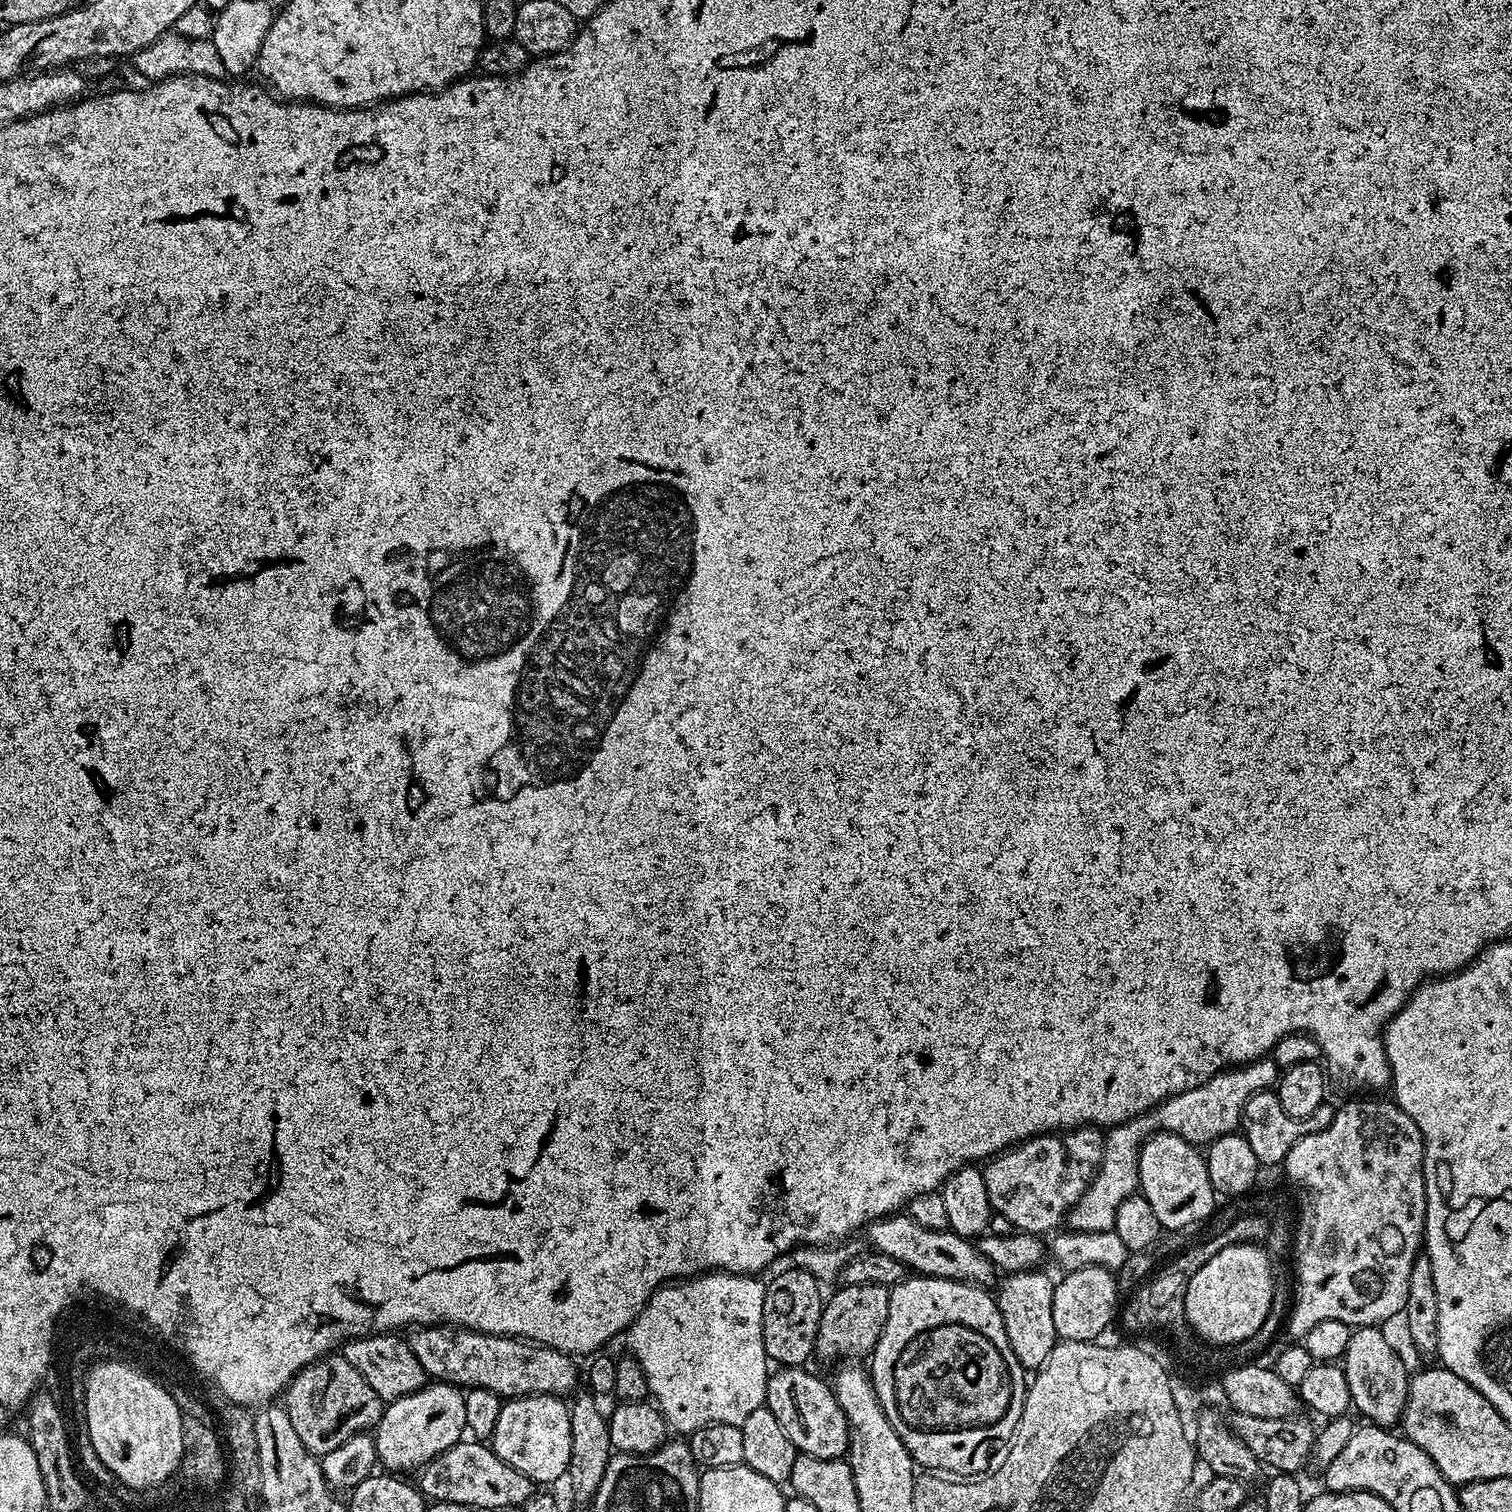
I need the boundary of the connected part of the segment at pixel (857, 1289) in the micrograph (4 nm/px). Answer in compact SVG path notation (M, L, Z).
M844 1284L833 1294L827 1297L824 1312L820 1316L820 1325L816 1335L815 1355L824 1360L836 1360L841 1358L864 1358L876 1347L878 1338L886 1326L888 1317L888 1294L889 1289L883 1284Z

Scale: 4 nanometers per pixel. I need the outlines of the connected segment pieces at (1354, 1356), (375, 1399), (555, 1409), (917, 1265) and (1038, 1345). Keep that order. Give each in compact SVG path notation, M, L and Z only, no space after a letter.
M1376 1326L1355 1329L1342 1357L1346 1383L1350 1386L1352 1408L1365 1416L1365 1421L1376 1426L1396 1426L1401 1423L1408 1401L1410 1371L1404 1360L1392 1349L1392 1344Z
M329 1354L313 1364L307 1364L289 1380L282 1396L282 1407L290 1414L290 1423L298 1433L298 1438L302 1438L302 1446L306 1446L306 1450L319 1458L330 1450L338 1450L338 1446L342 1446L342 1442L346 1442L351 1436L375 1429L386 1404L378 1394L374 1394L370 1382L366 1382L366 1378L362 1378L362 1374L358 1374L358 1370L354 1370L354 1366L344 1360L343 1355Z
M513 1396L505 1399L500 1406L498 1424L490 1437L492 1452L537 1485L552 1486L548 1484L554 1483L559 1476L561 1479L567 1473L570 1462L570 1408L564 1403L558 1396Z
M893 1214L883 1216L880 1220L874 1220L867 1225L868 1240L873 1249L882 1254L890 1254L890 1258L894 1258L898 1262L902 1262L905 1269L911 1270L913 1273L922 1276L933 1276L934 1278L942 1278L943 1280L957 1280L963 1284L979 1284L981 1286L992 1286L997 1283L998 1269L992 1265L986 1258L986 1254L982 1254L982 1250L969 1237L959 1236L953 1232L951 1228L946 1230L926 1230L926 1226L918 1226L918 1222L914 1222L914 1218L907 1214Z
M1033 1270L1031 1272L1013 1272L1011 1274L1005 1275L1003 1279L999 1281L998 1289L999 1288L1000 1292L997 1291L995 1293L996 1305L998 1306L998 1310L1004 1319L1004 1325L1006 1326L1006 1338L1010 1342L1010 1350L1014 1350L1014 1354L1018 1358L1018 1362L1024 1367L1024 1369L1039 1370L1039 1368L1042 1367L1043 1364L1050 1358L1050 1350L1054 1350L1054 1346L1056 1343L1058 1343L1058 1337L1056 1335L1056 1331L1054 1330L1054 1290L1056 1289L1056 1286L1053 1277L1048 1277L1047 1274L1044 1273L1044 1270Z

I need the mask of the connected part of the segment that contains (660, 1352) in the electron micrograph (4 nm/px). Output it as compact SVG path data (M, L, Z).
M709 1270L695 1278L684 1278L679 1282L669 1282L663 1288L657 1288L652 1297L644 1304L644 1309L636 1316L636 1321L626 1329L628 1336L627 1351L635 1356L636 1361L646 1373L646 1382L651 1399L660 1409L669 1429L676 1434L691 1434L707 1424L741 1424L753 1410L765 1407L766 1386L770 1375L770 1361L764 1349L762 1338L762 1306L764 1305L765 1281L752 1274L743 1272L725 1272Z

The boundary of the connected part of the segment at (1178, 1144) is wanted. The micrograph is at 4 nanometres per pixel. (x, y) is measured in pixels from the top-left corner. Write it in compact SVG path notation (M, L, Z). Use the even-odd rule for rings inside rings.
M1156 1130L1149 1135L1140 1147L1140 1186L1139 1191L1154 1209L1161 1229L1188 1228L1200 1224L1216 1208L1218 1193L1212 1189L1208 1161L1201 1149L1188 1144L1178 1134Z

